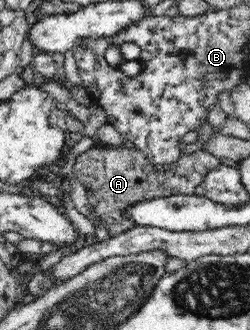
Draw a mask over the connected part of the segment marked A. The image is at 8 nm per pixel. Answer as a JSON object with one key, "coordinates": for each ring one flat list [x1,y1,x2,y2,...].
{"coordinates":[[97,143,75,157,72,174,79,183,90,187,89,203,93,211,105,221,110,237,115,237,135,227,131,220,125,218,123,209,141,201,178,194,195,194,197,185,202,185,205,176,221,165,223,160,209,153,206,148,202,148,193,153,183,153,177,161,177,167,173,163,169,171,158,171,157,166,152,164,138,148,129,149,121,145,109,146]]}

